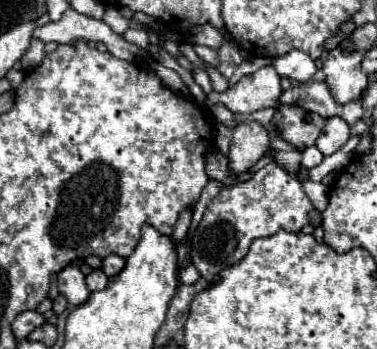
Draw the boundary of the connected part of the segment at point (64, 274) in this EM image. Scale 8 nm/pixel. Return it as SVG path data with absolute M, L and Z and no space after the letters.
M67 265L57 273L59 293L67 297L69 305L77 307L89 299L89 289L85 285L85 275L75 265Z

